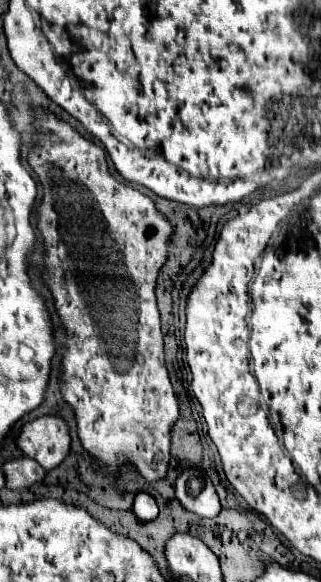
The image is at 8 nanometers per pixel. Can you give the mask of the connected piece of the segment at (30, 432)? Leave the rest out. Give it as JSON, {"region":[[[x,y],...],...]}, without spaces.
{"region":[[[45,415],[31,423],[25,423],[21,435],[17,437],[17,447],[39,461],[47,471],[55,469],[69,453],[71,435],[69,425],[59,415]]]}

